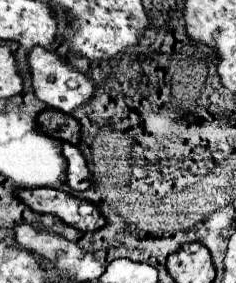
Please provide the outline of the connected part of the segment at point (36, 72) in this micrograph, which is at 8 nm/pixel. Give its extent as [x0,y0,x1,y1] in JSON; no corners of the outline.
[27,47,95,113]

